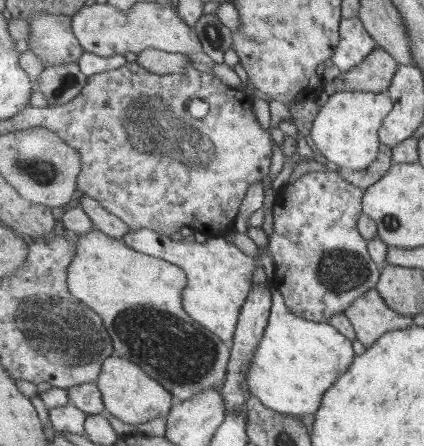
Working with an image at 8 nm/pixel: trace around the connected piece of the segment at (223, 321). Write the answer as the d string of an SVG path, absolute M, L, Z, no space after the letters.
M154 229L132 230L123 240L134 250L146 255L165 259L182 267L188 275L188 284L184 288L184 309L200 325L208 327L216 337L221 337L226 347L234 347L234 334L240 319L242 306L252 290L252 275L257 264L261 264L269 278L276 273L276 263L270 245L258 247L259 257L245 255L232 242L224 237L208 238L204 243L184 241L179 237L159 234Z

